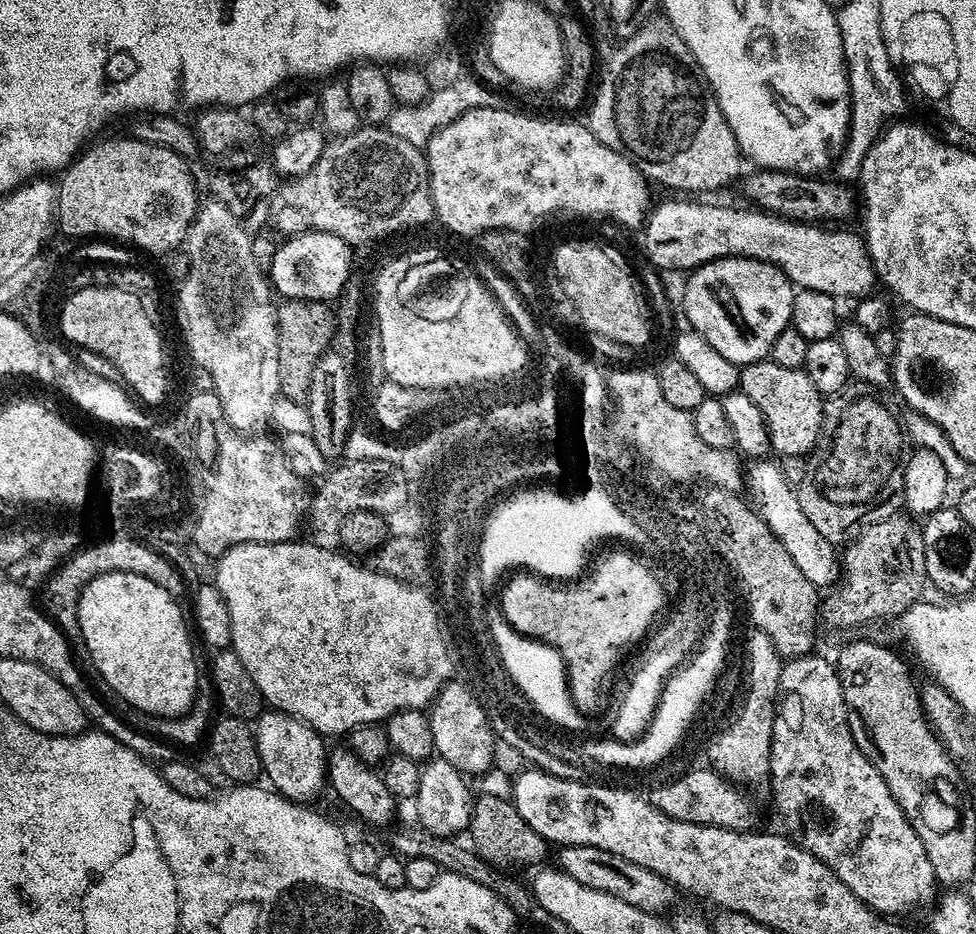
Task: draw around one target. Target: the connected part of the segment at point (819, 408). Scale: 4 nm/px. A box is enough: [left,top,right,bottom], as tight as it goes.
[739,358,825,458]

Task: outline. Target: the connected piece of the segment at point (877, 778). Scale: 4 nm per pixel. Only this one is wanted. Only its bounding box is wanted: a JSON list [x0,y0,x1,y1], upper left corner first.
[768,654,938,914]

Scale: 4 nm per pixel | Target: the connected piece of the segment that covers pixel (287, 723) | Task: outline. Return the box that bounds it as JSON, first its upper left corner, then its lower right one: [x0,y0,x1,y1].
[254,710,326,802]

